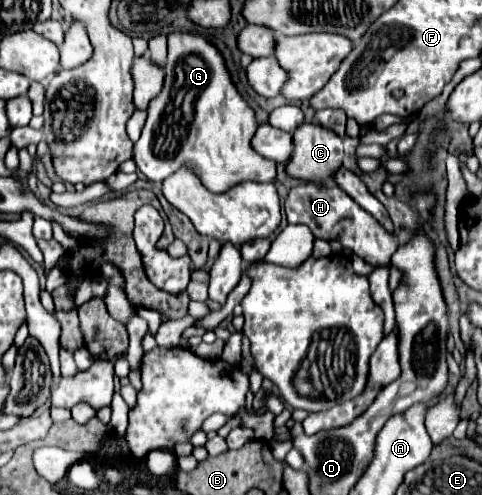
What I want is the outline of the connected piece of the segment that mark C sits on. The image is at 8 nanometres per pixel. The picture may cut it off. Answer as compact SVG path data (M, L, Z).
M302 123L294 131L294 155L286 171L300 181L322 183L332 179L342 157L342 139L334 131L318 123Z

